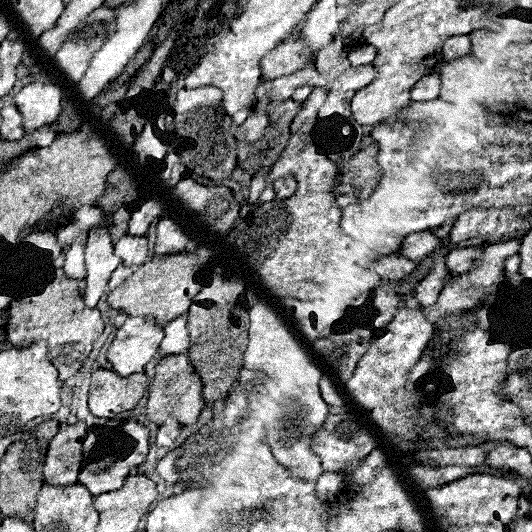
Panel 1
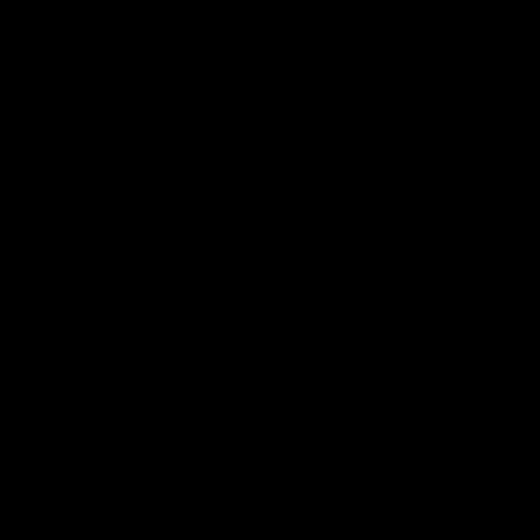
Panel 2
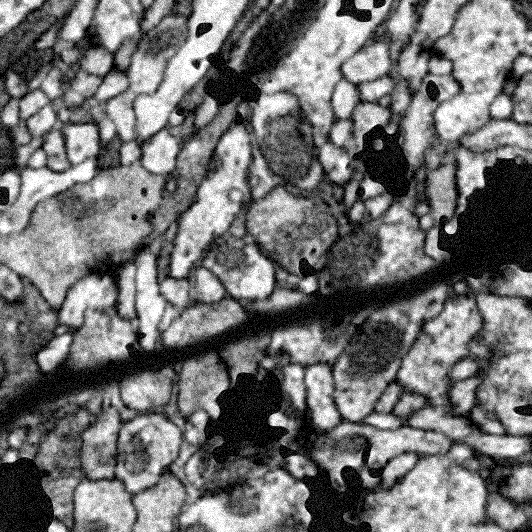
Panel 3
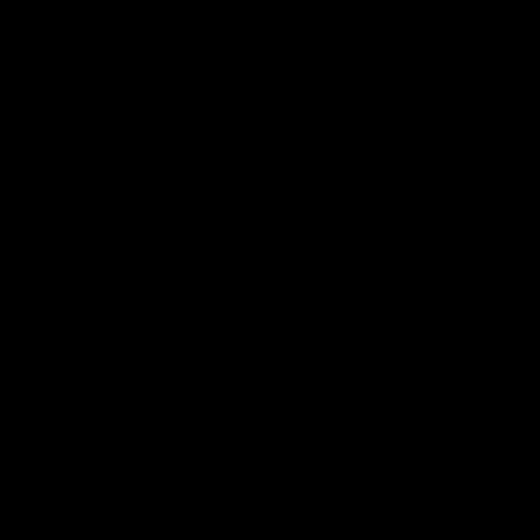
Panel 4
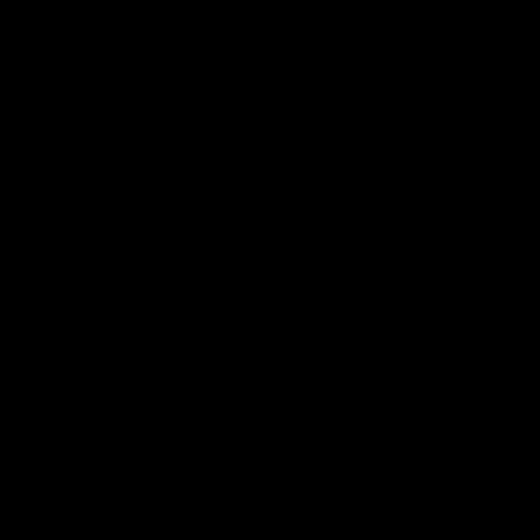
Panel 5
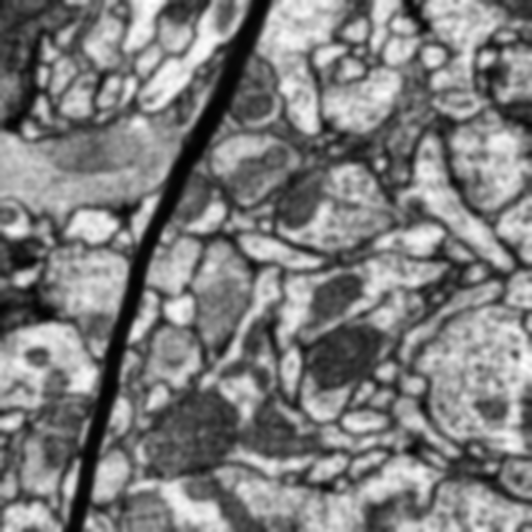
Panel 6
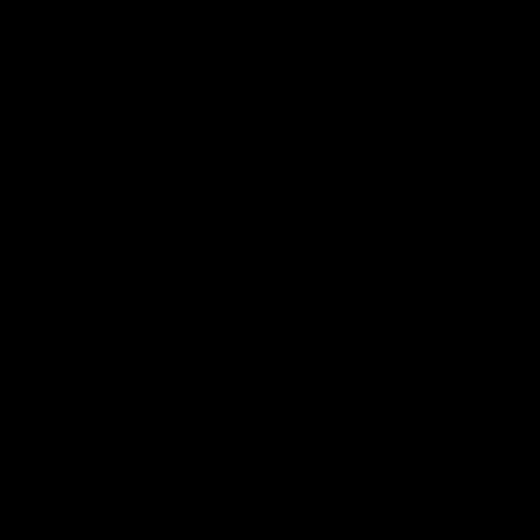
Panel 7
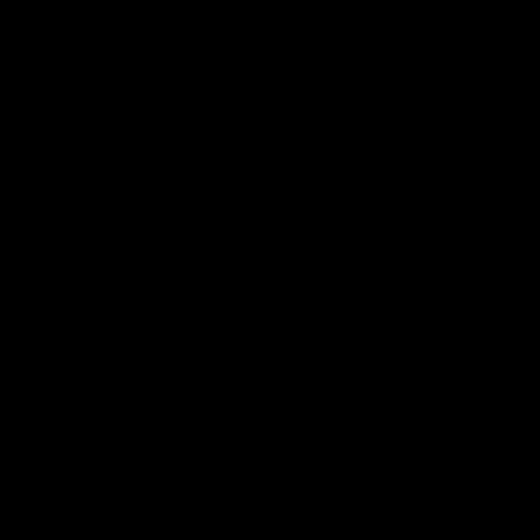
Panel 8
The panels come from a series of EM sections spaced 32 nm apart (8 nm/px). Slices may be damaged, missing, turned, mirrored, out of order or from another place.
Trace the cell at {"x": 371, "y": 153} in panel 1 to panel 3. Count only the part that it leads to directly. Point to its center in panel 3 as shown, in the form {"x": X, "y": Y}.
{"x": 443, "y": 188}

